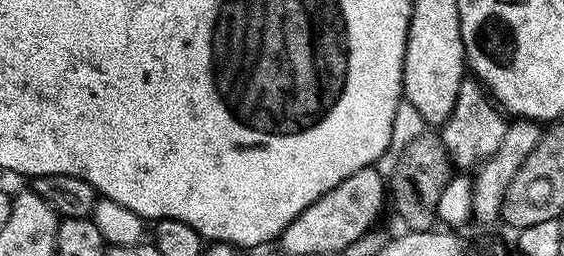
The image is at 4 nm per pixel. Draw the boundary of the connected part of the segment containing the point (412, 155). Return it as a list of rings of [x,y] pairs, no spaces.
[[[437,132],[421,133],[419,137],[412,139],[412,143],[408,143],[408,147],[404,147],[404,152],[396,162],[396,171],[388,174],[388,201],[392,209],[394,205],[407,230],[419,233],[435,224],[440,195],[450,180],[450,156],[447,155],[442,138]]]

